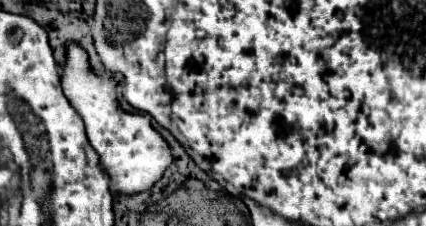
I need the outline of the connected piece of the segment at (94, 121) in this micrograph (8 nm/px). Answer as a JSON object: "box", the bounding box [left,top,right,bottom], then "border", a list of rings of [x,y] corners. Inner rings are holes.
{"box":[62,43,172,195],"border":[[[70,43],[66,51],[62,89],[72,106],[80,113],[86,125],[86,135],[90,139],[90,145],[100,155],[100,163],[112,179],[110,189],[114,193],[124,193],[124,195],[150,189],[162,177],[166,167],[172,163],[168,143],[150,125],[150,117],[130,115],[120,109],[114,91],[116,81],[96,77],[88,65],[88,53],[76,43]]]}

